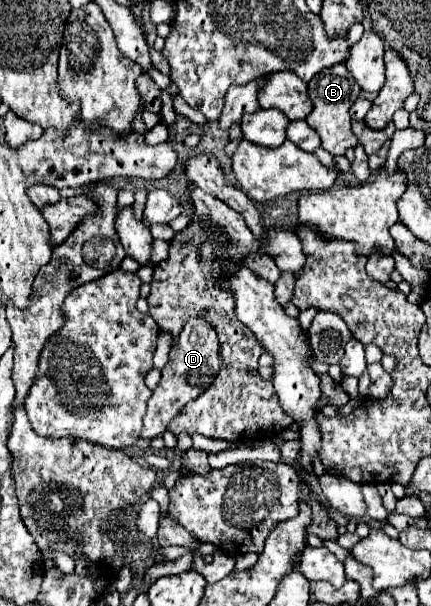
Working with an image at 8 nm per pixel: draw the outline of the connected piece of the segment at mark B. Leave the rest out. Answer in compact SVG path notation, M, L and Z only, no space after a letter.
M343 63L333 65L329 69L323 69L321 73L313 75L309 81L309 97L313 101L313 111L305 119L311 129L315 129L321 137L323 149L327 149L333 155L343 155L349 147L357 145L357 137L351 131L351 117L349 117L349 107L355 103L359 97L359 85L357 81L349 75Z

